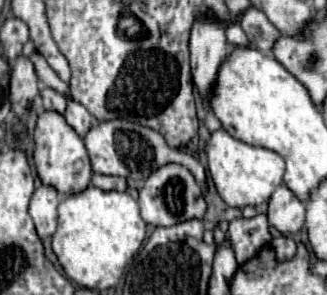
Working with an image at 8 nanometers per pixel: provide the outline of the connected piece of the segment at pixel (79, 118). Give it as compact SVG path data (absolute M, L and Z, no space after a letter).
M68 101L64 119L66 119L66 123L68 123L80 137L84 137L84 135L90 131L90 127L94 125L92 115L90 115L80 103L74 103L74 101Z

